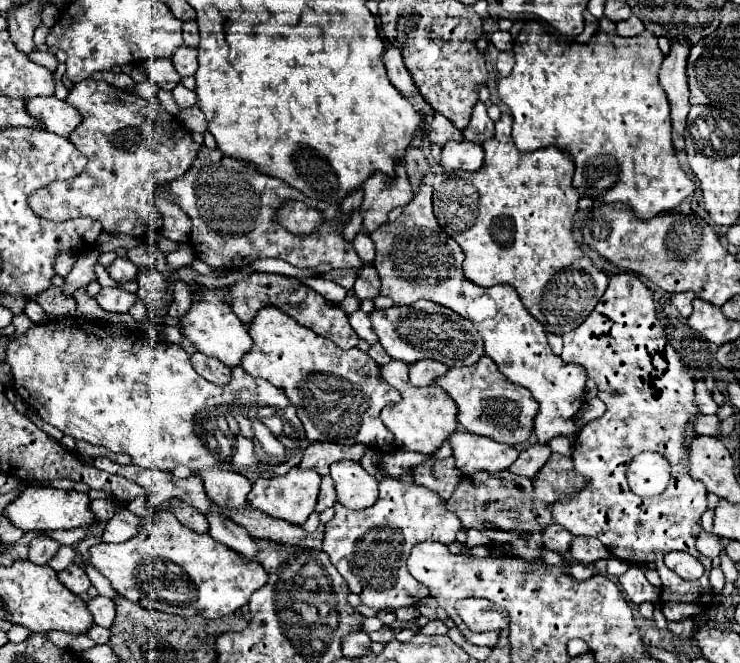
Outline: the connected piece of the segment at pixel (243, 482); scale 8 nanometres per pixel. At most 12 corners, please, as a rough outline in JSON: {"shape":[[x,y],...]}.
{"shape":[[200,469],[208,497],[248,509],[252,481],[226,469]]}

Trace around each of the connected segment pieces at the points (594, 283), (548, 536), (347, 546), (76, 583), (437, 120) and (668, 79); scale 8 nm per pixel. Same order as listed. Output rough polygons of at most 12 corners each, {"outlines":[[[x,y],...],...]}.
{"outlines":[[[512,115],[478,171],[428,173],[434,215],[482,287],[512,285],[548,333],[608,277],[572,239],[580,193]],[[560,525],[544,527],[544,547],[568,551],[572,533]],[[378,471],[362,511],[336,503],[322,549],[376,611],[418,605],[412,547],[450,545],[446,501]],[[76,563],[58,573],[72,593],[86,593],[92,585]],[[440,113],[428,129],[428,139],[444,145],[460,141],[462,133]],[[686,39],[672,41],[660,69],[670,101],[672,143],[684,149],[690,111]]]}

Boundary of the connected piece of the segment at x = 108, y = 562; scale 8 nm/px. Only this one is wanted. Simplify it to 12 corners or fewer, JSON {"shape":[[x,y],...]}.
{"shape":[[170,511],[90,563],[128,601],[226,617],[268,581],[258,561]]}

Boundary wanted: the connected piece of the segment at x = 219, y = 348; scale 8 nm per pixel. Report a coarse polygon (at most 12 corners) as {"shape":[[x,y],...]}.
{"shape":[[178,277],[194,293],[180,317],[182,335],[234,367],[250,351],[246,325],[232,313],[228,287]]}

